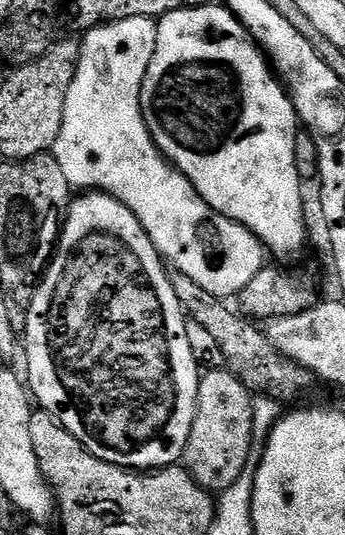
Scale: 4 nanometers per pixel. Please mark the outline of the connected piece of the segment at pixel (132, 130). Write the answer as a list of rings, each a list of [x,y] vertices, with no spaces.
[[[128,17],[124,21],[104,23],[81,36],[78,68],[64,101],[64,125],[60,125],[60,137],[56,137],[52,154],[60,161],[60,170],[68,177],[71,188],[82,193],[111,195],[132,209],[158,254],[173,270],[192,277],[192,281],[196,281],[200,289],[208,289],[208,293],[234,297],[262,271],[264,248],[247,227],[216,213],[206,204],[193,185],[166,162],[146,128],[140,93],[152,53],[156,53],[157,36],[157,22],[148,17]]]

